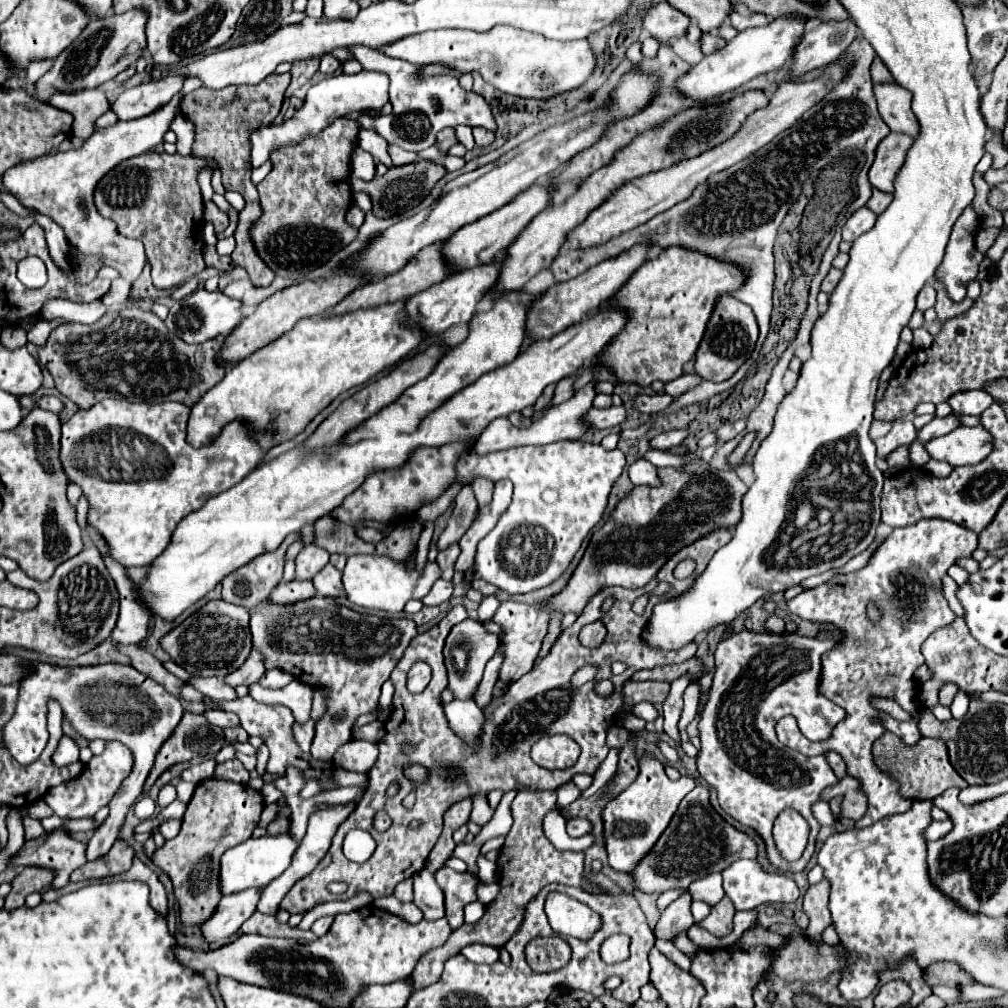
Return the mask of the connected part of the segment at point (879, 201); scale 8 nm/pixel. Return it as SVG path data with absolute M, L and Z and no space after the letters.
M872 188L872 196L870 196L870 200L868 200L866 206L868 206L874 214L880 214L880 212L884 212L884 208L890 204L890 200L892 200L892 194L882 192L882 190L878 190L878 188Z

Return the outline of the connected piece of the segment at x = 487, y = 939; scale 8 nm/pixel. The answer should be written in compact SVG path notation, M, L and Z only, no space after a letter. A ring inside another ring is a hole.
M518 792L518 796L512 802L512 816L514 816L514 826L510 830L510 834L504 840L504 846L500 848L500 856L496 860L496 878L500 884L500 892L498 896L486 904L484 916L474 922L474 924L462 924L460 928L456 928L448 942L426 952L412 976L414 976L414 988L422 988L426 984L432 984L434 980L438 980L438 976L442 974L444 962L458 954L464 946L474 944L474 942L482 942L482 944L490 944L490 946L502 946L506 944L512 934L516 934L524 922L524 912L526 906L532 898L536 898L536 894L550 882L560 882L566 886L576 886L582 888L588 894L608 894L608 890L600 888L598 884L594 884L592 880L586 878L584 874L584 852L560 852L552 846L552 842L544 836L544 828L542 828L542 820L548 812L558 810L560 814L564 814L564 808L558 806L556 800L556 792Z

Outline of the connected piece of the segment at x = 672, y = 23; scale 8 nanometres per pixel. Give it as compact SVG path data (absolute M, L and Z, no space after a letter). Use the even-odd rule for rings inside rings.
M660 2L652 6L644 18L644 30L656 38L660 44L670 44L672 38L686 36L690 26L690 18L672 8L668 2Z

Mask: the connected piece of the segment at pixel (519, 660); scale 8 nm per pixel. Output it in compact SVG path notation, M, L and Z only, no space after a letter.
M502 602L500 608L494 614L494 622L504 628L504 640L506 640L506 654L504 654L504 664L500 668L500 680L504 684L518 680L520 676L528 674L534 666L534 660L538 656L542 638L548 632L548 614L542 608L528 606L528 604L518 604L518 602Z

